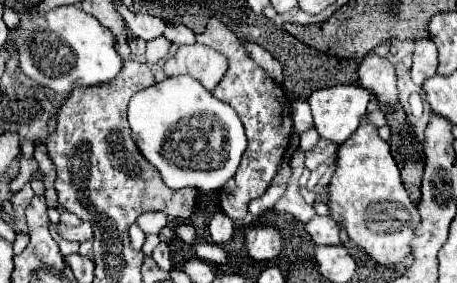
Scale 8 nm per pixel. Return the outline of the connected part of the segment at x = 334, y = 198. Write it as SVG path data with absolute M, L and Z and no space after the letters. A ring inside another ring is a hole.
M368 115L362 117L362 123L352 137L338 147L336 171L328 193L332 217L344 225L348 237L376 263L394 267L412 255L410 245L416 237L416 227L420 225L418 209L400 181L400 171L392 159L390 145L378 135L378 127Z

